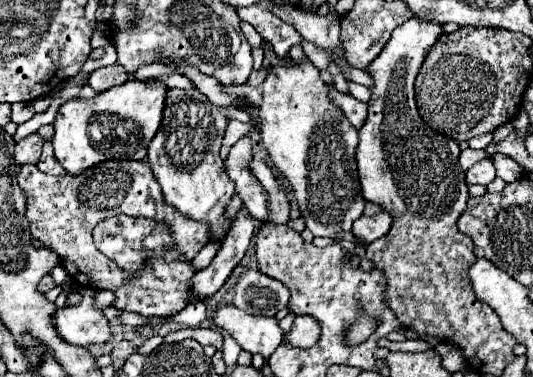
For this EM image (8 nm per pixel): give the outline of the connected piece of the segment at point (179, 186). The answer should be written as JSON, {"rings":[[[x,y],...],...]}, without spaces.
{"rings":[[[169,88],[161,126],[147,152],[149,166],[163,188],[165,202],[173,204],[185,216],[209,224],[213,240],[221,240],[227,234],[229,220],[225,218],[225,208],[235,192],[235,184],[229,180],[219,156],[221,140],[229,122],[227,118],[241,120],[241,112],[221,112],[197,90],[187,92]]]}

